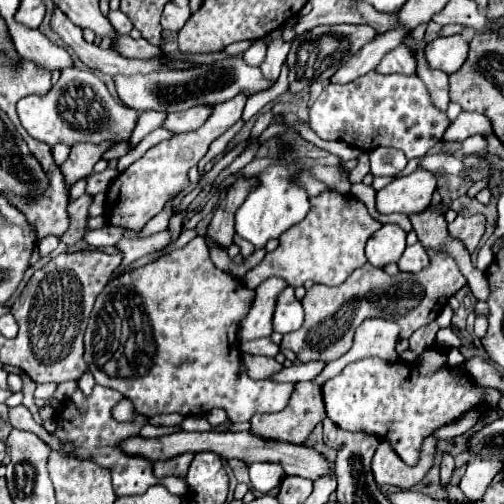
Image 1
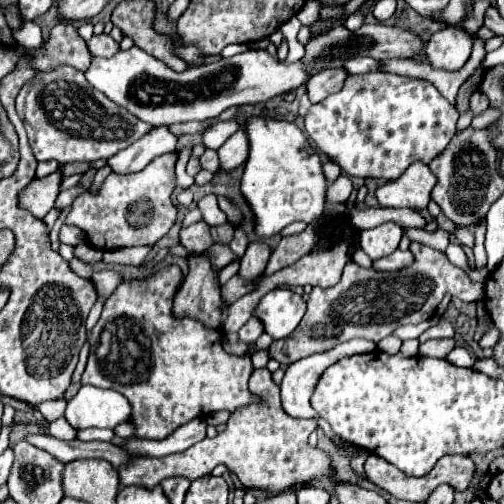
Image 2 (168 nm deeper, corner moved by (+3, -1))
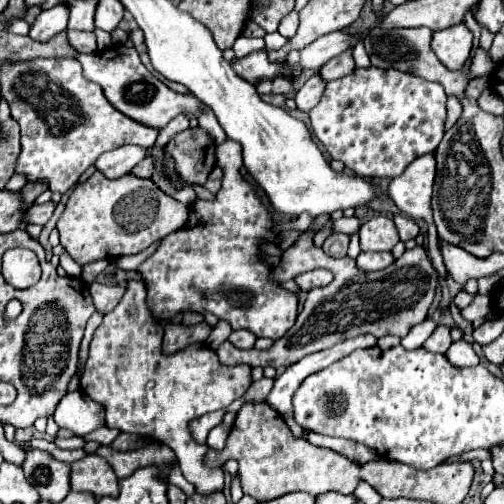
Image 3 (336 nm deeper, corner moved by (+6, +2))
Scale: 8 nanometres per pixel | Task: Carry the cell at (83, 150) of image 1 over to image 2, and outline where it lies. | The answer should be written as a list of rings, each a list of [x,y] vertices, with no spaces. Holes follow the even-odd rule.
[[[58,170],[54,174],[50,174],[50,176],[46,176],[46,178],[32,180],[18,194],[18,206],[28,210],[32,216],[42,220],[52,210],[52,206],[54,206],[60,182],[62,182],[62,178],[60,178]]]

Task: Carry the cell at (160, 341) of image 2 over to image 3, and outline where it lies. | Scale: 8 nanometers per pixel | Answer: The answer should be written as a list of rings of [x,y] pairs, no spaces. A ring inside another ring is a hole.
[[[124,297],[103,317],[103,323],[93,335],[89,359],[81,375],[81,389],[105,405],[107,427],[169,445],[181,463],[183,477],[195,485],[197,493],[223,489],[223,471],[203,465],[205,445],[197,445],[191,439],[187,425],[191,419],[225,409],[235,399],[243,397],[253,383],[251,367],[221,365],[205,343],[193,343],[173,355],[165,355],[161,347],[161,323],[153,319],[145,303],[127,303]]]

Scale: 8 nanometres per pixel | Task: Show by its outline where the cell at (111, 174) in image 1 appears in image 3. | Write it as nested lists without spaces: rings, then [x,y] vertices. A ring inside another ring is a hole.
[[[53,201],[43,203],[43,205],[35,205],[35,207],[31,207],[31,209],[29,209],[29,213],[25,215],[25,221],[45,225],[45,223],[51,219],[51,215],[53,215],[53,211],[55,211],[55,207],[57,207],[57,203],[53,203]]]

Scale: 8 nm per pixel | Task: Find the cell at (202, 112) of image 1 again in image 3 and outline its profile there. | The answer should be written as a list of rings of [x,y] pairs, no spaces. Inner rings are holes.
[[[125,145],[125,147],[119,147],[119,149],[113,149],[105,155],[101,155],[95,163],[95,167],[109,179],[117,179],[121,175],[127,175],[137,163],[141,163],[149,151],[153,149],[159,149],[161,147],[141,147],[141,145]]]

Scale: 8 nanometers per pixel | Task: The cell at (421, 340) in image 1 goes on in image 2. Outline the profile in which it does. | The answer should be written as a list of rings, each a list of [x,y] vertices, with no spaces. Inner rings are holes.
[[[440,320],[436,326],[432,326],[428,332],[424,332],[420,336],[420,342],[426,342],[430,338],[454,338],[454,334],[456,334],[454,326],[450,322],[446,322],[446,320]]]

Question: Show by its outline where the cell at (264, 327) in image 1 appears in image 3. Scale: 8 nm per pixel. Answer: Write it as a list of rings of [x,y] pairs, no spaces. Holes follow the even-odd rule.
[[[237,329],[237,331],[233,331],[233,333],[229,335],[229,341],[231,341],[235,347],[239,347],[239,349],[249,349],[249,347],[253,347],[255,339],[257,339],[257,337],[253,337],[253,333],[249,333],[247,329]]]

